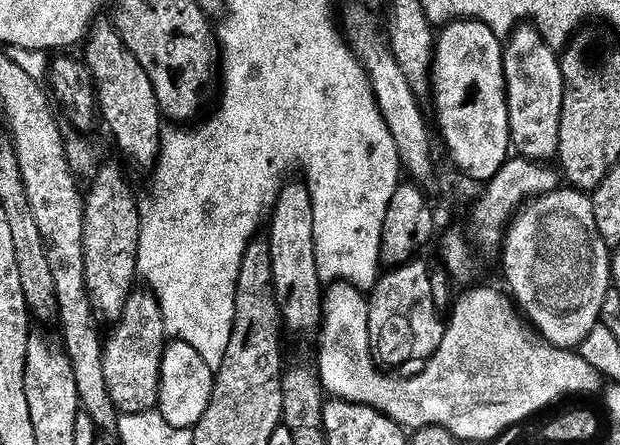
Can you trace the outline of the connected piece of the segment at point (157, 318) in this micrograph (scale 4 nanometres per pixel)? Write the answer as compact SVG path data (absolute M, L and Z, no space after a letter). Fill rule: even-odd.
M135 291L126 300L122 317L113 326L114 334L104 341L102 367L114 409L122 415L151 412L158 404L158 375L168 336L161 307L151 292Z

